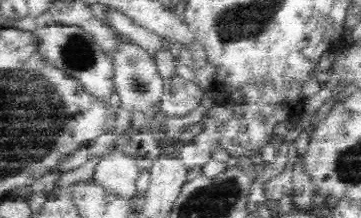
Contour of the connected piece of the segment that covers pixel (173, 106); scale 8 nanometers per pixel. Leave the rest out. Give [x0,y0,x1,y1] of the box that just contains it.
[160,76,203,117]

